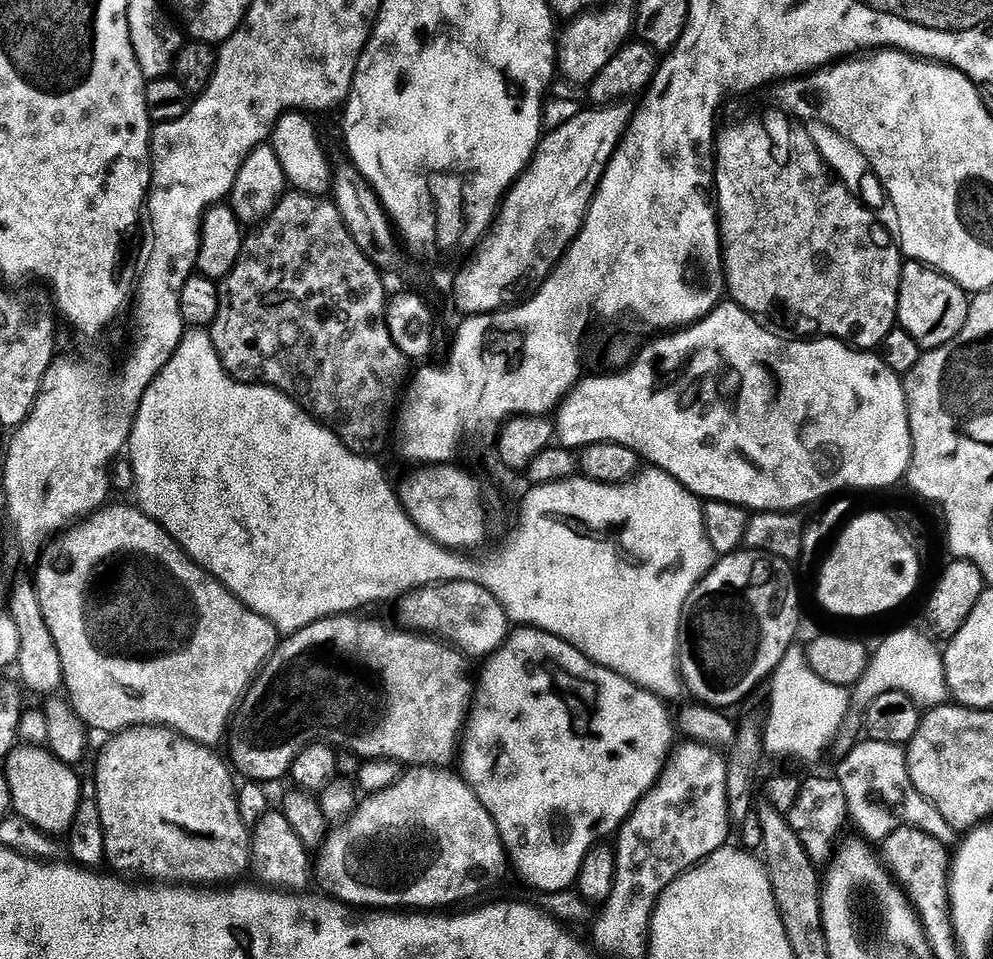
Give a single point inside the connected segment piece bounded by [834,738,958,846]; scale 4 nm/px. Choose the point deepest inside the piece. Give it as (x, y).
(874, 775)

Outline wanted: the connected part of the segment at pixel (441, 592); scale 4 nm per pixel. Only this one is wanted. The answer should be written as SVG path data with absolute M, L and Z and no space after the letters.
M457 580L419 589L402 601L403 625L411 631L437 636L459 648L469 659L488 658L508 642L512 623L505 608L486 588L469 580Z

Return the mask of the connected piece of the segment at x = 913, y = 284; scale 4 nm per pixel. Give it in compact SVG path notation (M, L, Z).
M908 262L904 265L904 273L900 279L900 297L898 298L898 324L912 335L911 343L924 350L941 348L953 343L959 337L960 331L968 325L968 309L970 307L969 293L959 288L949 276L943 276L935 268L926 264Z

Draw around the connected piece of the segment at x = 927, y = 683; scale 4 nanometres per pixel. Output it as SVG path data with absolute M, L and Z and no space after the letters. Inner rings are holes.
M912 628L892 632L874 652L870 665L858 684L853 685L851 698L853 707L860 712L869 707L886 692L902 692L921 709L936 708L947 703L950 693L948 679L944 673L944 657L941 649L935 648L926 637Z

